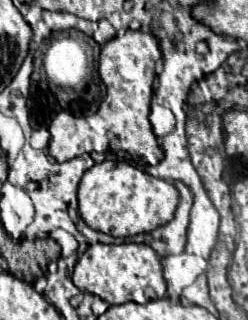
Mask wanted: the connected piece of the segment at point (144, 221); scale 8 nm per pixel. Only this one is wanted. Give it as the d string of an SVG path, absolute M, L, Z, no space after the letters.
M104 160L94 164L80 180L78 186L78 212L82 220L92 228L112 236L136 236L152 232L172 220L180 196L172 182L154 178L124 160Z

